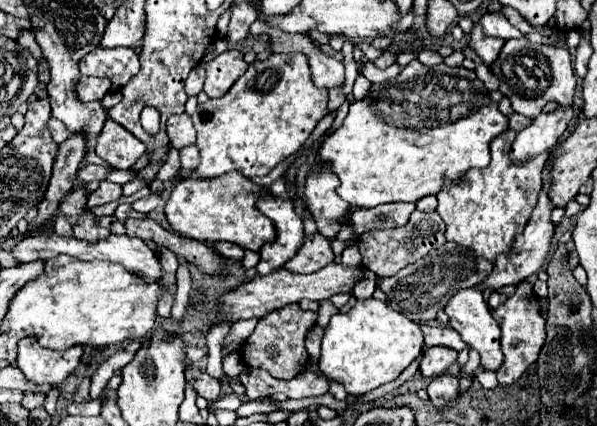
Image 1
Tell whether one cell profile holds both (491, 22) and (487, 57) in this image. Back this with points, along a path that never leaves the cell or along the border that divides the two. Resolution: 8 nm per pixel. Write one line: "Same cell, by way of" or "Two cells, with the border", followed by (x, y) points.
Two cells, with the border (477, 20), (480, 22), (486, 35), (505, 40)

